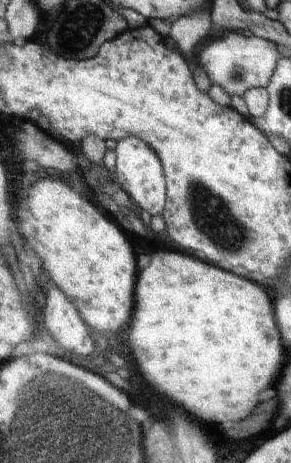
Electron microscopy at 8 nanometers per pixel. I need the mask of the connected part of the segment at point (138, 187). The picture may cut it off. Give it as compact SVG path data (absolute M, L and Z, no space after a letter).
M140 136L124 138L117 146L117 172L115 180L117 185L132 197L144 210L152 216L163 215L167 209L169 197L168 179L166 168L164 168L163 158L148 142L144 142Z

